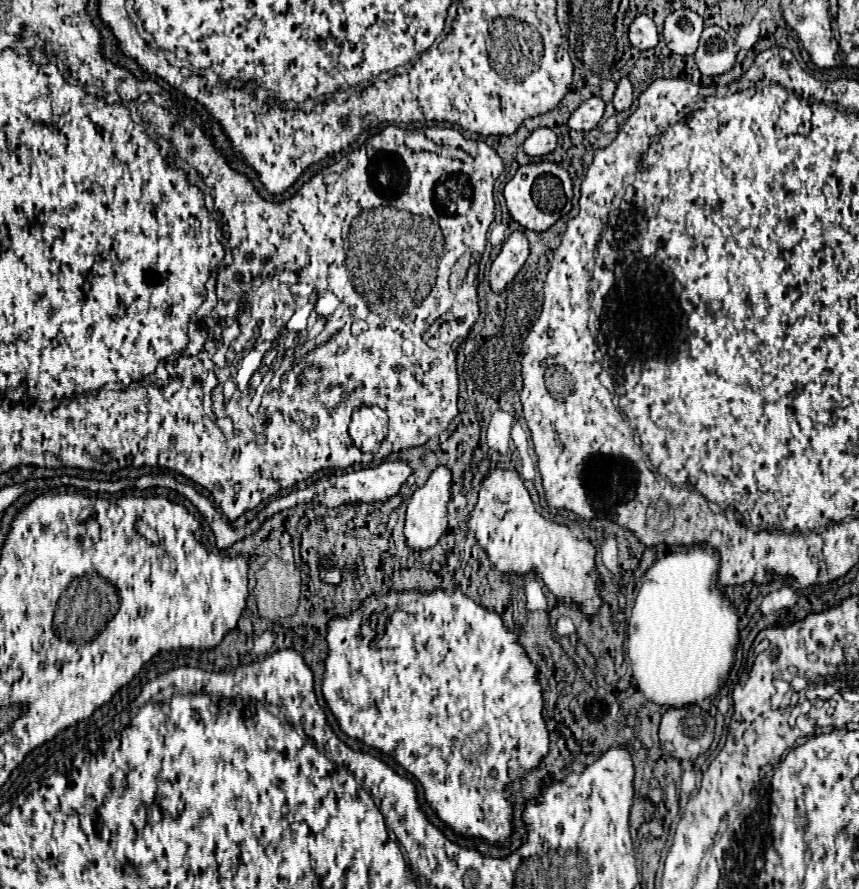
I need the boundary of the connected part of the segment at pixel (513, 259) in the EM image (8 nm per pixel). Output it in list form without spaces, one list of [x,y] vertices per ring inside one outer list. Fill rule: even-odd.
[[[514,231],[502,245],[498,257],[492,261],[490,267],[490,289],[500,293],[514,275],[522,269],[528,257],[528,239],[524,231]]]

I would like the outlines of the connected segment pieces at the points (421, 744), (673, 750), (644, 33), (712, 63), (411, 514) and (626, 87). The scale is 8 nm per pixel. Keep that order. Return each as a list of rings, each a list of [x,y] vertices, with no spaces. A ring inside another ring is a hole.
[[[436,589],[432,593],[420,593],[420,591],[396,593],[396,591],[392,591],[392,593],[380,595],[380,597],[368,597],[368,601],[370,601],[368,605],[364,603],[350,617],[334,617],[328,623],[326,641],[328,641],[330,653],[328,653],[328,659],[326,659],[322,693],[324,693],[324,699],[330,707],[330,711],[334,713],[340,729],[348,737],[358,739],[358,741],[362,741],[362,743],[366,743],[374,749],[380,749],[382,753],[392,755],[398,761],[398,765],[402,765],[408,773],[412,773],[422,783],[424,795],[426,795],[426,801],[430,803],[430,807],[458,835],[478,835],[478,837],[486,839],[490,845],[506,843],[506,839],[512,833],[512,823],[510,823],[512,807],[508,805],[506,785],[516,781],[518,777],[530,773],[540,763],[540,759],[548,753],[548,731],[546,731],[546,721],[542,717],[542,709],[544,709],[542,687],[536,679],[538,669],[530,663],[524,649],[518,645],[516,633],[510,633],[504,627],[500,615],[476,605],[460,589],[454,589],[452,593],[446,593],[444,589]],[[374,603],[378,603],[380,611],[368,613],[366,607],[374,607]]]
[[[698,705],[668,709],[660,721],[660,747],[676,759],[696,759],[714,739],[714,717]]]
[[[638,15],[638,17],[632,21],[628,37],[630,37],[632,47],[636,47],[636,49],[640,49],[640,51],[652,49],[652,47],[656,47],[656,43],[658,43],[656,25],[654,25],[654,21],[652,21],[648,15]]]
[[[716,25],[706,27],[694,53],[694,63],[698,65],[700,73],[708,77],[722,75],[734,67],[734,61],[734,39]]]
[[[438,467],[434,469],[434,473],[430,475],[430,479],[416,489],[416,493],[412,495],[410,503],[408,503],[408,511],[406,511],[406,525],[404,525],[404,539],[406,545],[412,551],[424,551],[430,549],[432,545],[438,543],[438,539],[444,535],[444,531],[448,529],[448,511],[446,511],[446,503],[450,499],[450,469],[446,467]]]
[[[626,77],[620,79],[612,103],[614,103],[614,109],[616,109],[618,113],[630,109],[630,105],[632,105],[632,83],[630,83]]]

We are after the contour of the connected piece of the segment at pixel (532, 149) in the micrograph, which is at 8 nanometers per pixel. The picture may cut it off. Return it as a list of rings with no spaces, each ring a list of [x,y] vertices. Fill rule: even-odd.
[[[548,127],[534,129],[524,141],[524,153],[530,157],[544,157],[556,149],[556,135]]]

